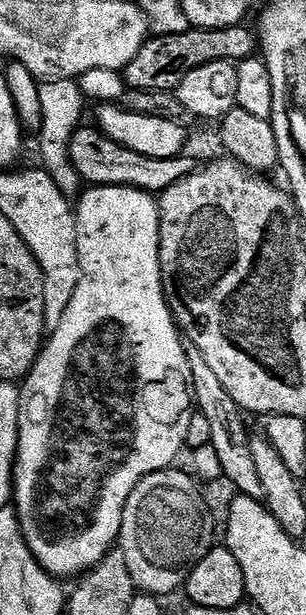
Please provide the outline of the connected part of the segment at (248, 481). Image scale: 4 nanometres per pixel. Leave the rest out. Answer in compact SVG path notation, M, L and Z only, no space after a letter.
M188 345L186 359L188 360L188 374L192 380L192 399L195 408L202 415L206 415L206 420L210 423L210 439L222 465L223 480L228 480L236 488L235 492L239 496L263 501L262 479L258 479L258 471L250 452L252 437L247 427L244 426L245 414L240 405L234 403L230 391L222 387L218 375L214 375L213 369L206 364L206 359L202 359L198 347Z

